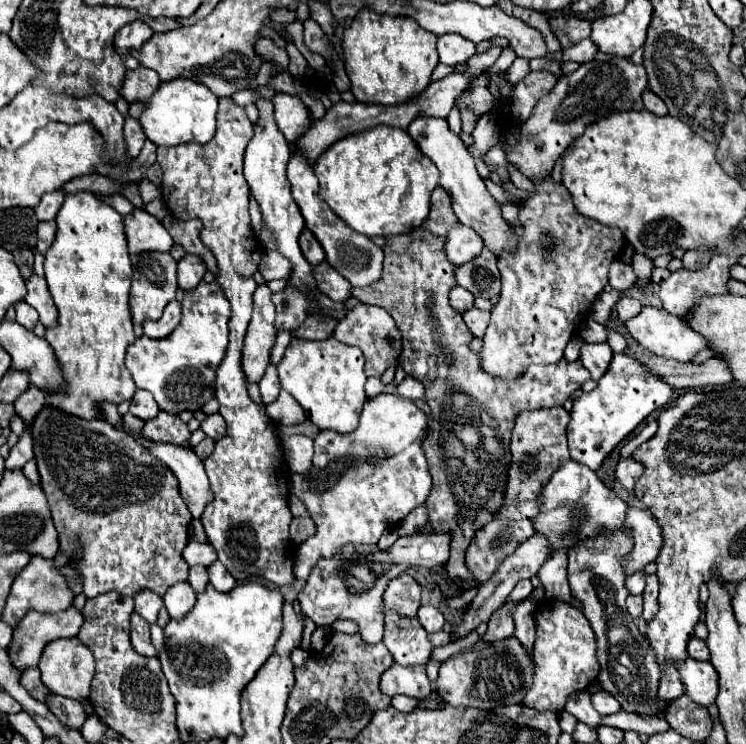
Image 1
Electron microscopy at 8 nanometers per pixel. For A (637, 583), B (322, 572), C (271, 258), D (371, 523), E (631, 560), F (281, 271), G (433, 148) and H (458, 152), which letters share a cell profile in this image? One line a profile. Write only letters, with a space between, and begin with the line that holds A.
A
B
C F
D
E
G H

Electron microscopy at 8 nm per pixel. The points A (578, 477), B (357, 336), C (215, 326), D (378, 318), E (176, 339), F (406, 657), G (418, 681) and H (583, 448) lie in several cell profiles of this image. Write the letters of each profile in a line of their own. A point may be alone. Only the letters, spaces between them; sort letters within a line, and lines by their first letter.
A
B D
C E
F
G
H

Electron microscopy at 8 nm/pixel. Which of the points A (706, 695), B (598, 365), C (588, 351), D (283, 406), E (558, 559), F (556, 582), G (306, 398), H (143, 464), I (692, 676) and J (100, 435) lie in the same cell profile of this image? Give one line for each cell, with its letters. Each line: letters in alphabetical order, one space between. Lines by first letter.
A I
B C
D
E F
G
H J

